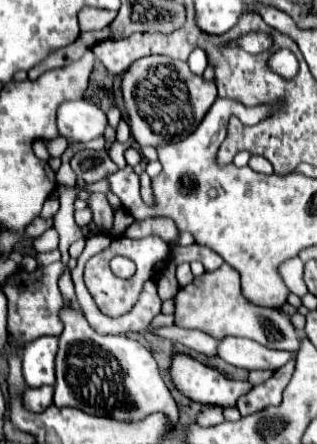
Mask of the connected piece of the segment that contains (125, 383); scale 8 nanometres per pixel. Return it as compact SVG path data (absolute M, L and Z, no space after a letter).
M64 306L60 312L64 332L56 356L54 404L78 408L94 416L110 416L126 422L138 422L152 412L162 412L178 424L178 406L166 388L156 360L134 338L102 336L84 318L78 306Z

